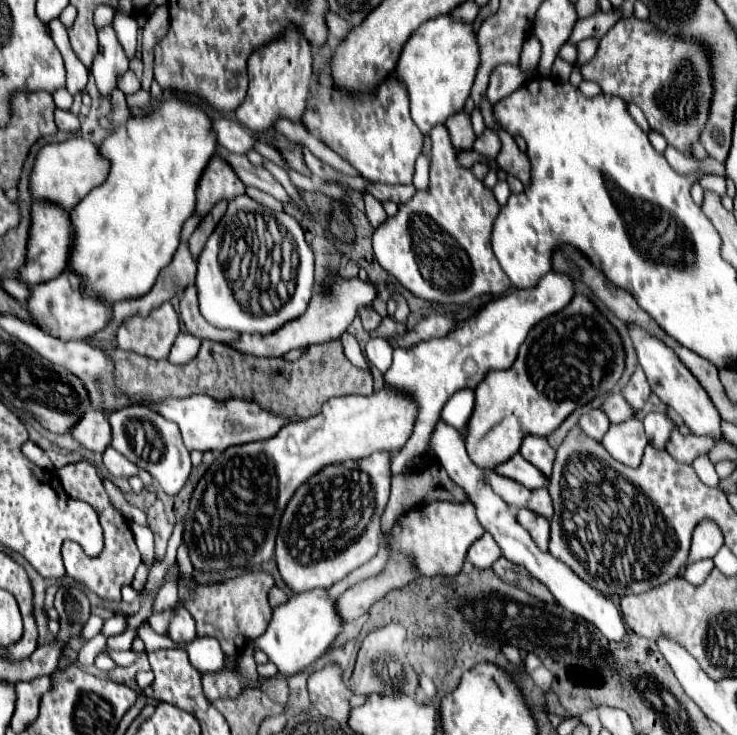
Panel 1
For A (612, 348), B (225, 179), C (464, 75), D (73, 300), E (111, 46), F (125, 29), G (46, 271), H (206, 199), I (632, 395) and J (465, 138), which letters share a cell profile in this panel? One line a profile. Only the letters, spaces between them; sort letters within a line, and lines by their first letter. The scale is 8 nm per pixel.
A
B H
C
D
E
F
G
I
J

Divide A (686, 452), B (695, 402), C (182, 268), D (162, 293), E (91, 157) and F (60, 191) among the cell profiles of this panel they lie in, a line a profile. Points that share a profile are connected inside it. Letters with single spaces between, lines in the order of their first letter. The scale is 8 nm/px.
A
B
C D
E F

